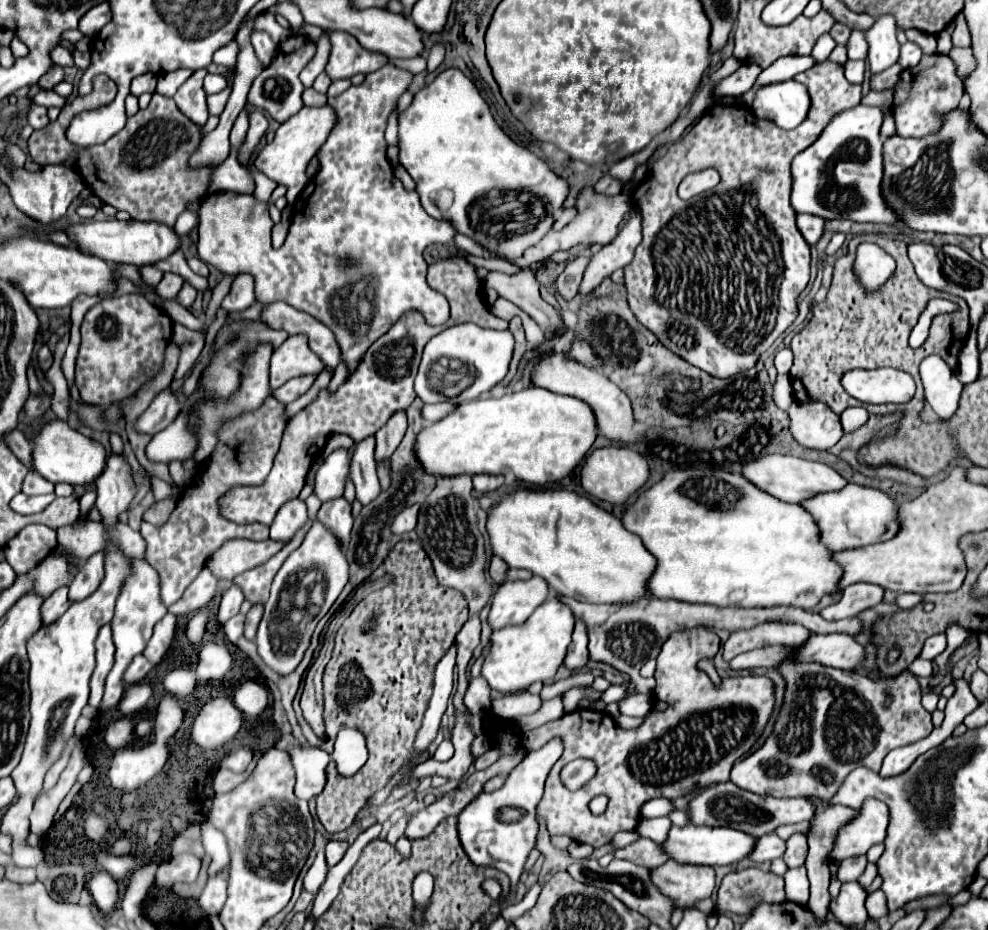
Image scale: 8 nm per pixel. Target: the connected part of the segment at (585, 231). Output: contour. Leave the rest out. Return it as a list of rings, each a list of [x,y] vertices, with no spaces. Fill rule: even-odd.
[[[587,188],[587,190],[583,190],[581,200],[585,200],[585,206],[579,208],[579,214],[575,216],[575,220],[573,220],[567,228],[563,228],[561,232],[555,232],[555,234],[547,234],[537,246],[529,248],[529,250],[527,250],[519,260],[515,260],[513,264],[517,264],[517,266],[529,266],[529,264],[533,264],[533,262],[537,262],[537,260],[543,260],[543,258],[551,256],[551,254],[557,252],[557,250],[569,250],[571,246],[575,246],[575,244],[579,244],[579,242],[595,242],[595,244],[601,244],[601,246],[609,244],[609,242],[617,236],[617,232],[619,232],[617,226],[619,226],[623,214],[629,212],[629,208],[631,208],[631,198],[629,198],[629,194],[623,194],[623,192],[621,192],[621,194],[617,194],[617,196],[599,196],[599,194],[593,194],[591,188]]]

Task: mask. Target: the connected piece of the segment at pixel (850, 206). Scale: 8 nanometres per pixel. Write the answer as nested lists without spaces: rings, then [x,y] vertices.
[[[855,106],[837,114],[823,130],[819,140],[793,160],[793,194],[791,204],[797,212],[821,216],[825,220],[849,218],[855,222],[901,224],[901,216],[893,210],[883,192],[883,140],[881,110],[871,106]]]

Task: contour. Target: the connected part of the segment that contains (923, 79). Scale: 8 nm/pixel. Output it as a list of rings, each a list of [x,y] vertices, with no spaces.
[[[925,54],[917,66],[901,72],[893,96],[893,118],[899,136],[921,138],[941,128],[943,116],[949,114],[953,108],[957,108],[963,96],[963,82],[955,70],[957,68],[953,68],[953,60],[949,60],[949,56]]]

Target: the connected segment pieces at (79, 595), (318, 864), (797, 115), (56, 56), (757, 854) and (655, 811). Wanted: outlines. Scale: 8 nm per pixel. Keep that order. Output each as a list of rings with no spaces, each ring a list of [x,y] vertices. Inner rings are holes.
[[[95,552],[89,560],[83,562],[81,570],[69,584],[69,600],[71,602],[81,602],[89,598],[101,584],[103,580],[103,552]]]
[[[317,852],[315,862],[311,864],[311,868],[309,868],[309,872],[305,874],[305,880],[303,880],[305,890],[309,890],[311,894],[315,894],[315,892],[321,888],[327,870],[329,870],[329,866],[327,866],[327,862],[325,862],[325,854],[323,854],[323,852]]]
[[[795,80],[769,84],[757,90],[753,112],[763,120],[771,120],[783,130],[793,130],[809,112],[807,94],[807,88]]]
[[[67,42],[67,44],[59,44],[57,46],[57,50],[53,50],[51,52],[51,58],[53,58],[53,62],[55,64],[59,64],[59,66],[75,66],[75,62],[73,62],[73,52],[75,50],[75,46],[71,44],[71,42]]]
[[[765,834],[757,840],[757,846],[749,858],[755,862],[767,862],[767,860],[771,862],[775,858],[781,858],[783,852],[785,852],[785,842],[775,834]]]
[[[653,798],[641,806],[641,816],[643,818],[657,818],[657,816],[669,816],[675,812],[675,804],[667,798]]]

